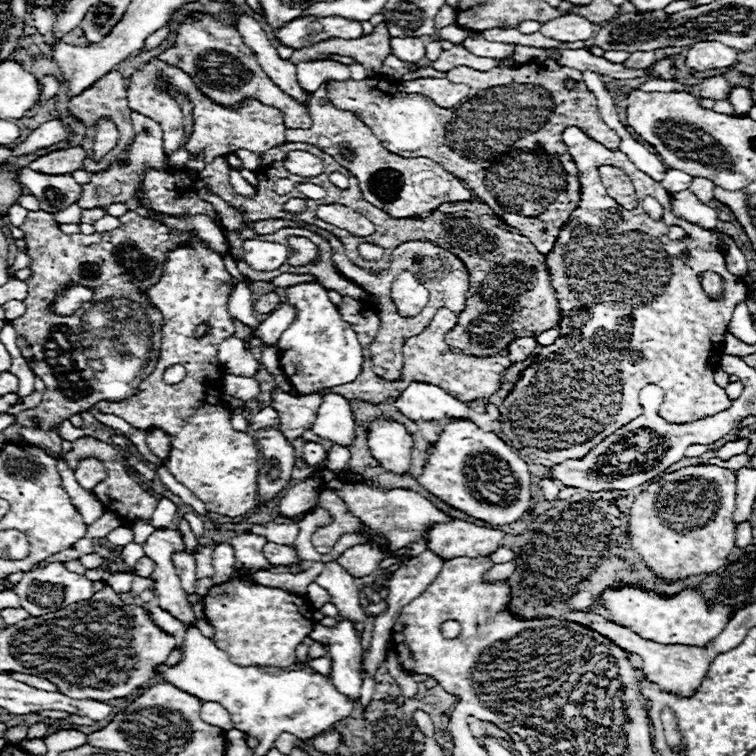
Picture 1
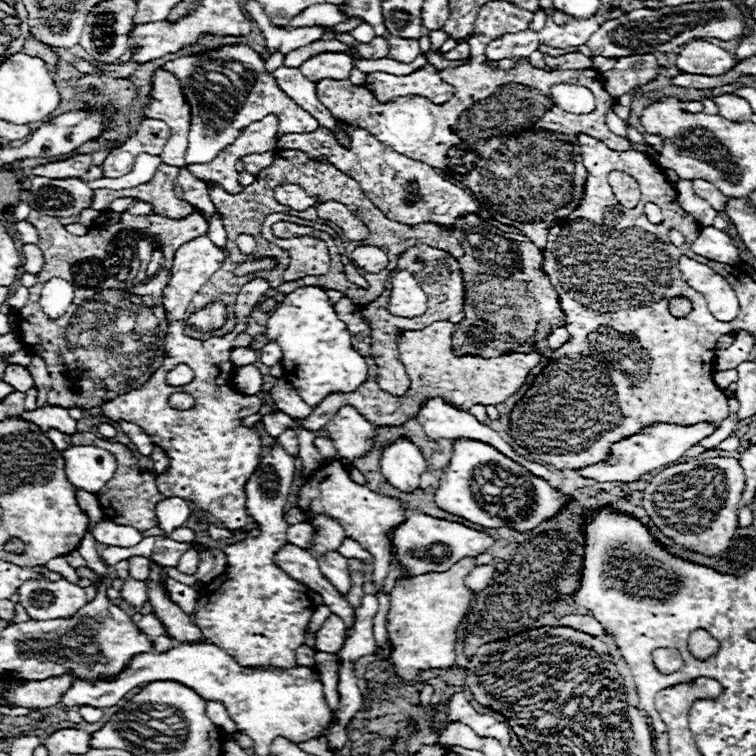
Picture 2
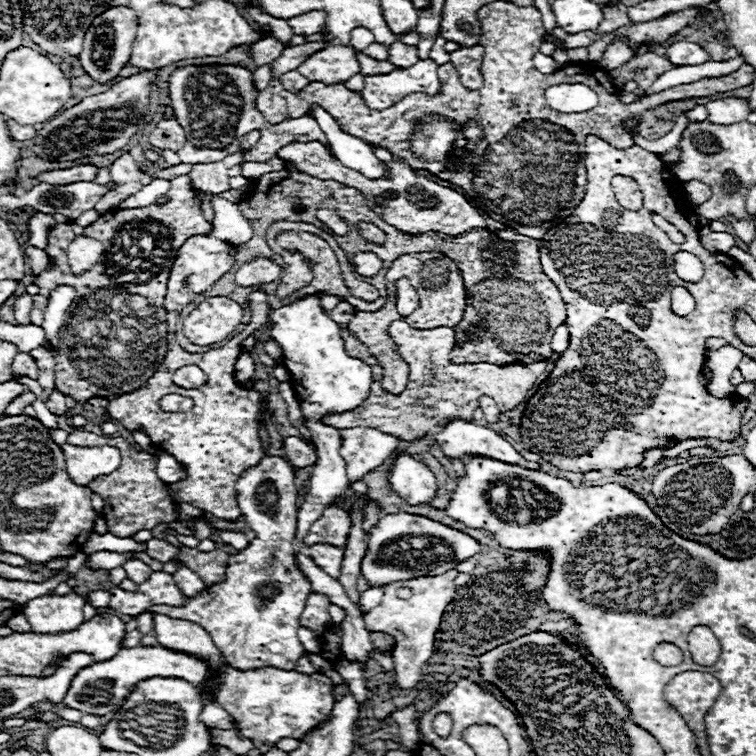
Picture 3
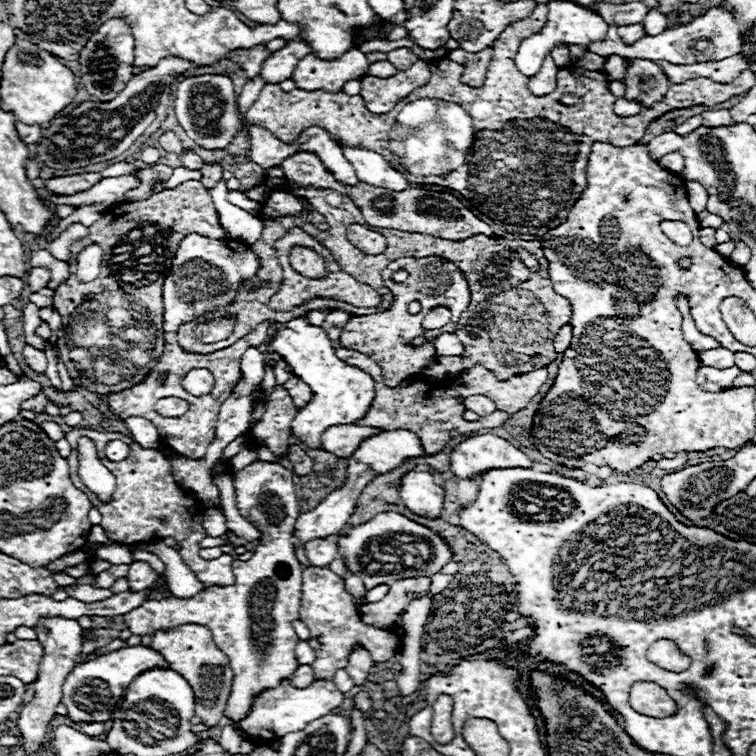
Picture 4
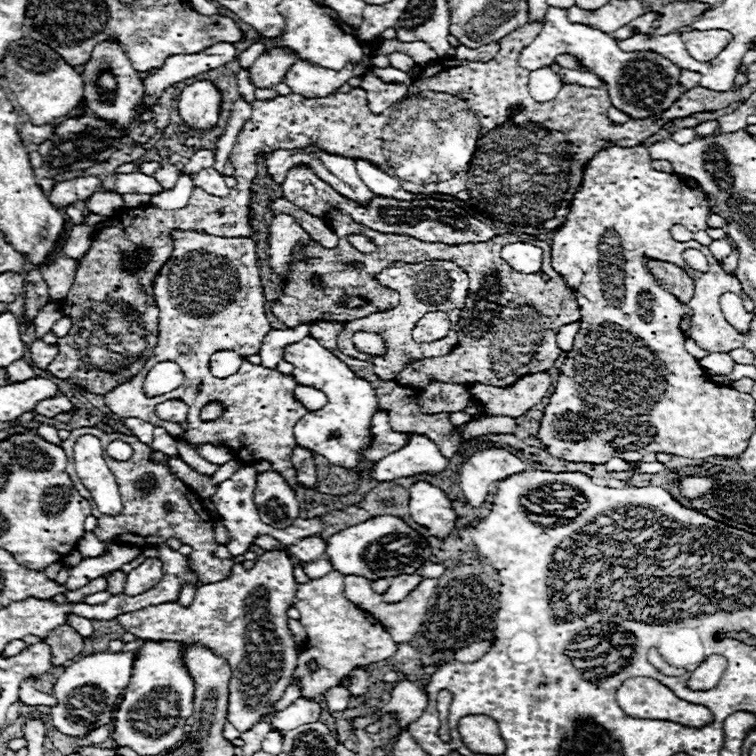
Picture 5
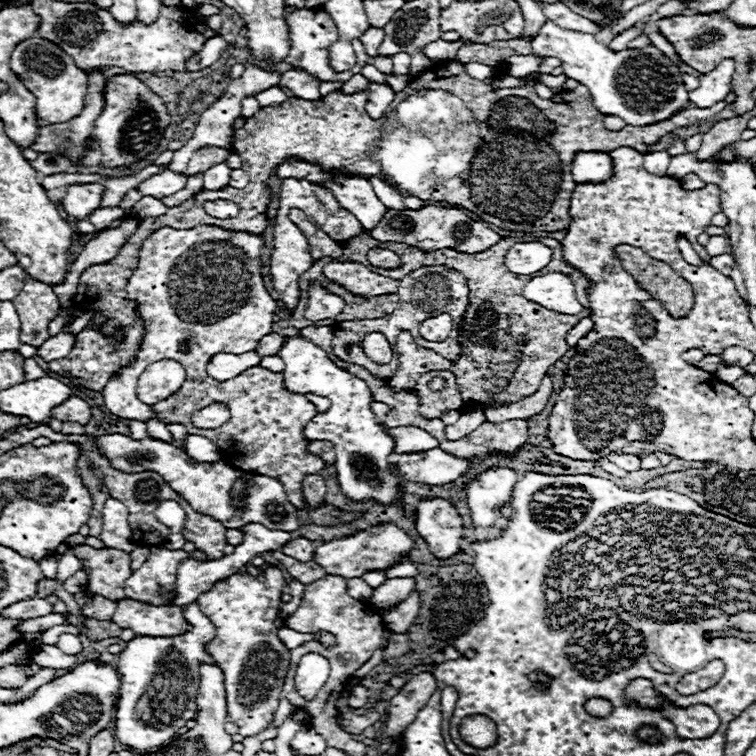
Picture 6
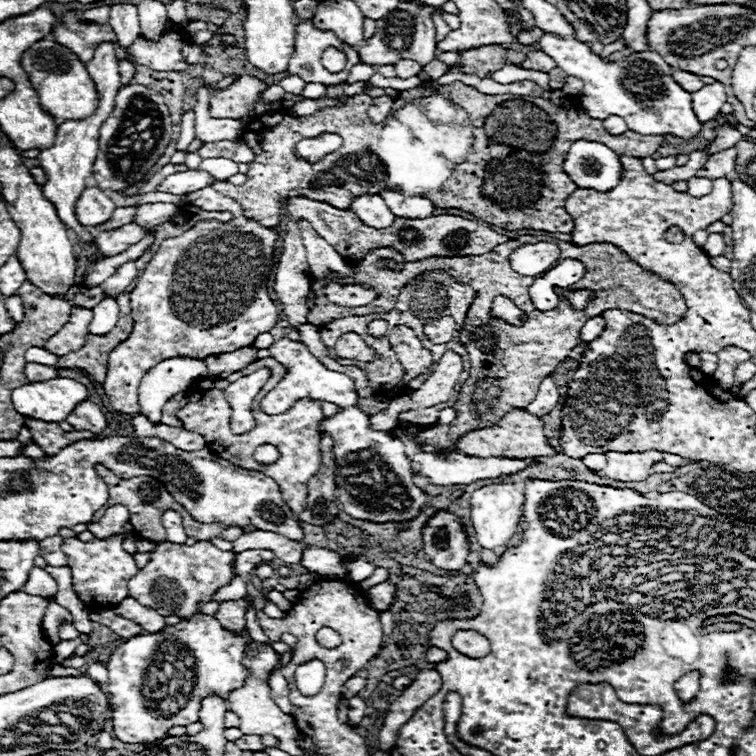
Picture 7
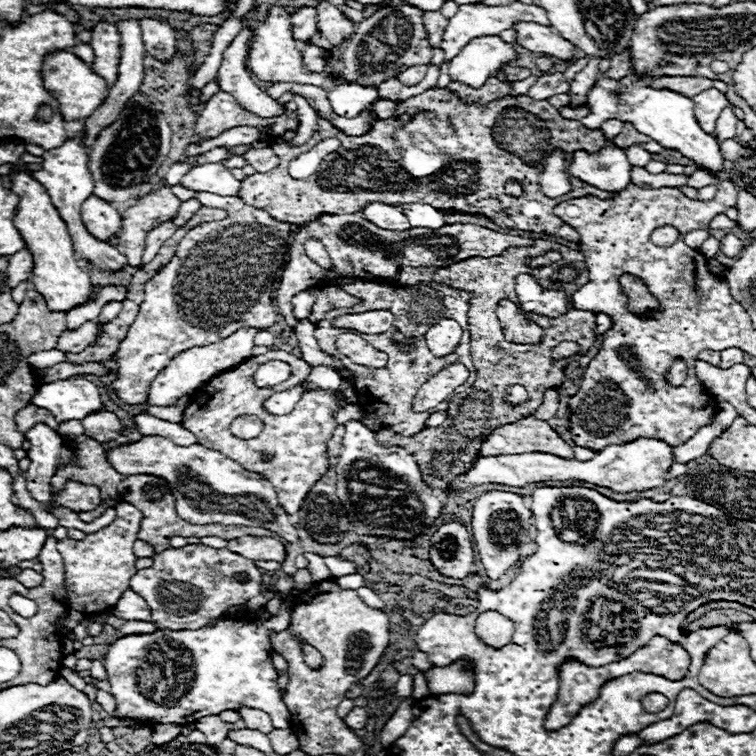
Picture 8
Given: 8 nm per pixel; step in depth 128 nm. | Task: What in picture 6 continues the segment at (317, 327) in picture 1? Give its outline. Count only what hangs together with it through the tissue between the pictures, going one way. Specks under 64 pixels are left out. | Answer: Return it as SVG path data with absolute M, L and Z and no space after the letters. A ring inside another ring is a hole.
M298 336L290 338L278 356L286 364L286 370L282 374L284 374L284 384L290 392L300 392L300 394L312 392L318 396L326 396L332 402L330 410L312 418L312 422L306 424L302 434L310 442L328 440L334 444L334 452L336 452L334 466L338 470L338 484L344 490L344 494L352 500L378 500L382 504L390 504L396 498L400 498L398 484L402 480L396 478L392 470L388 470L388 462L386 462L386 456L392 454L394 440L384 432L384 428L376 422L374 412L370 410L374 398L366 382L338 368L322 348Z

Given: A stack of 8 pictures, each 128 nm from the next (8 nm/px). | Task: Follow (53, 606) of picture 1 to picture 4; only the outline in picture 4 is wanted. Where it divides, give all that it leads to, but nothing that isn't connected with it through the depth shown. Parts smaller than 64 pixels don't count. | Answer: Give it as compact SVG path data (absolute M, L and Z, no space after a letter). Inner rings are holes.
M52 616L52 618L40 618L38 624L34 626L38 640L44 646L44 658L40 664L40 672L38 678L34 680L34 700L28 702L22 710L20 710L20 718L18 728L22 732L24 738L24 748L30 754L38 754L38 746L44 740L48 722L54 718L56 714L56 706L62 702L62 684L66 680L66 676L72 672L72 668L76 666L76 656L82 652L82 628L78 624L78 620L70 620L70 618L62 618L62 616Z

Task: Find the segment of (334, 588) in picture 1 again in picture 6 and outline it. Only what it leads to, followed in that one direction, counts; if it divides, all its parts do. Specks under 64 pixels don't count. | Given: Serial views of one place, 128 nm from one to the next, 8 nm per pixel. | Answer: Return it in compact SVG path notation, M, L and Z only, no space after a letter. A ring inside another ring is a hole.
M294 538L294 540L290 540L290 544L284 544L282 552L286 552L288 556L292 556L292 558L296 558L300 562L310 562L314 558L316 546L308 538Z

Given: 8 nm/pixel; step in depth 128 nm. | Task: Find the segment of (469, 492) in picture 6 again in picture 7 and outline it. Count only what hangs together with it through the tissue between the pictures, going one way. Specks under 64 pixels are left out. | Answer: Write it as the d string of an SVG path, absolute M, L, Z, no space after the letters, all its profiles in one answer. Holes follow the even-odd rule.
M488 484L478 490L474 490L470 504L472 504L472 524L476 530L476 538L480 546L484 548L498 548L506 546L508 540L516 534L518 520L522 516L522 504L524 504L524 486L522 484Z

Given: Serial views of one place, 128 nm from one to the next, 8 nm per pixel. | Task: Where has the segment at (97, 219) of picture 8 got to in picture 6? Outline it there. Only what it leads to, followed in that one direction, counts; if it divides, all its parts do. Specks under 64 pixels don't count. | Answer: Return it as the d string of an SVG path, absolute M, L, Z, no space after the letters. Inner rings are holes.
M72 184L66 188L66 194L62 198L62 208L74 218L86 218L92 210L100 206L104 186L94 184Z

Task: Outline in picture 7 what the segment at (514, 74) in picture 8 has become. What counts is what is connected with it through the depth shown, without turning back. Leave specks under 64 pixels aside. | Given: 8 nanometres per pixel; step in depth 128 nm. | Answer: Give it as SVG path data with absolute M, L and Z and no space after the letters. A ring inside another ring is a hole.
M490 44L482 48L472 48L462 52L462 62L464 70L462 72L472 72L480 78L502 68L505 65L506 49L502 44ZM530 50L530 52L526 54L526 60L522 62L521 67L528 70L550 72L552 68L556 68L556 64L554 64L554 60L548 58L542 50Z

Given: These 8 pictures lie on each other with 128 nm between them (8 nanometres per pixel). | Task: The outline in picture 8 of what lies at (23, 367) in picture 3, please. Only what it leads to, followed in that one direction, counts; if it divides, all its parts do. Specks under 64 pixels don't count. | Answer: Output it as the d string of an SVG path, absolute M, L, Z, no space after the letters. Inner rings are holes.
M84 322L82 326L74 330L64 330L58 338L58 350L62 352L82 352L82 348L90 346L98 338L98 324L94 322Z

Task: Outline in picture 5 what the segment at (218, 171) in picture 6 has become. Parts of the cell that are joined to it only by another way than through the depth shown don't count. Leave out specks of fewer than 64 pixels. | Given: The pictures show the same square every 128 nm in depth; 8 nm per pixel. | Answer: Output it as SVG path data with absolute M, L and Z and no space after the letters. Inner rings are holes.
M204 168L204 170L200 170L196 174L188 174L188 176L192 178L192 182L196 186L200 186L202 190L208 190L214 196L224 198L230 194L230 188L224 184L224 176L220 176L214 168Z

